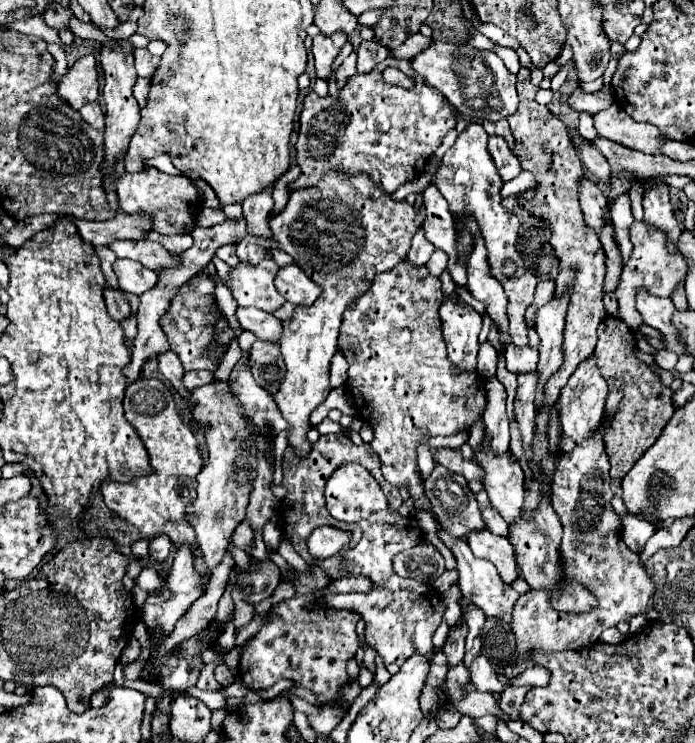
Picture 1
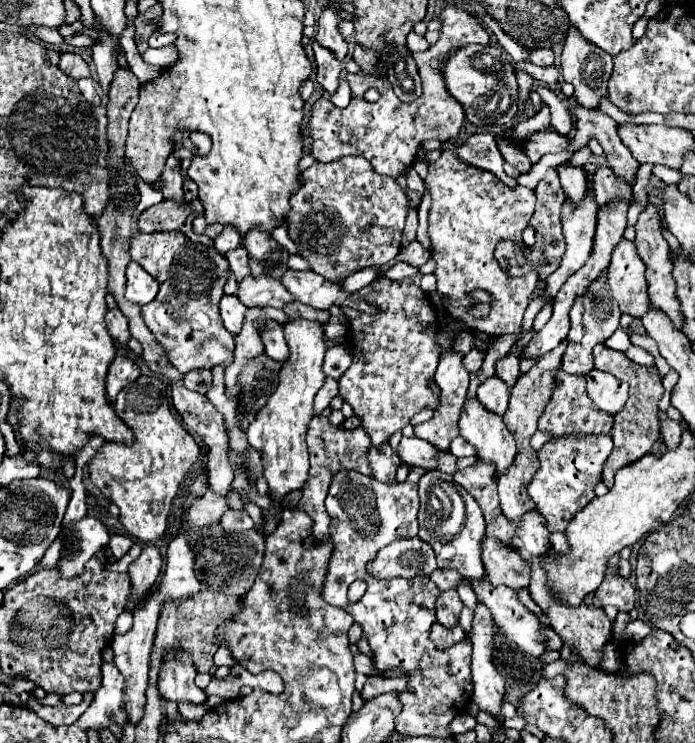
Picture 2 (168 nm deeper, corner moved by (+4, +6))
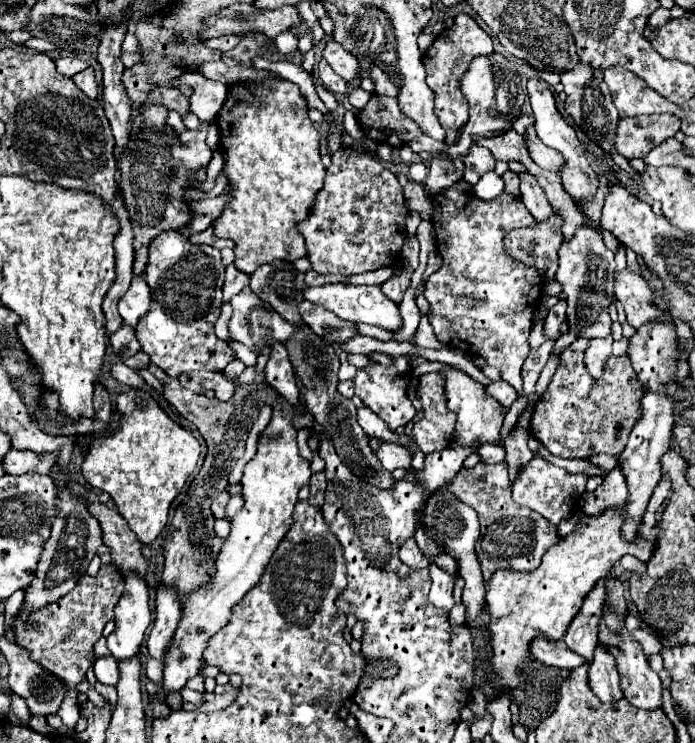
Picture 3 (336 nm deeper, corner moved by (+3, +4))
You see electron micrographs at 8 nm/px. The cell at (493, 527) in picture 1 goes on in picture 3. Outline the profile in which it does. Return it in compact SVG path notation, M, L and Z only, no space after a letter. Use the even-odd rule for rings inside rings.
M479 462L473 468L461 468L455 480L447 482L447 486L437 488L437 492L451 492L463 504L471 506L477 512L481 524L481 536L475 544L475 554L479 554L485 584L497 570L513 570L513 572L535 570L541 564L541 556L553 544L559 542L555 524L511 500L507 462L499 464Z

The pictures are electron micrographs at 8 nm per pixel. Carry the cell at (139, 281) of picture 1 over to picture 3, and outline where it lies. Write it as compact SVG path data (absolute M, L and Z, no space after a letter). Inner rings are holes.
M137 276L131 282L131 288L119 302L119 314L123 318L123 324L135 328L139 320L149 312L151 304L151 292L145 282L145 276Z

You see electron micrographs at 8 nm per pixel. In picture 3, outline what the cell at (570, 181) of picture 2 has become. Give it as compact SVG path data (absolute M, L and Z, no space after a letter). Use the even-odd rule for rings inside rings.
M527 126L527 130L523 132L523 136L525 136L525 142L527 142L527 150L529 150L531 160L533 160L537 166L545 168L545 170L559 172L559 168L561 168L561 164L563 164L559 152L555 152L555 150L549 148L549 146L545 146L545 144L537 138L533 126Z

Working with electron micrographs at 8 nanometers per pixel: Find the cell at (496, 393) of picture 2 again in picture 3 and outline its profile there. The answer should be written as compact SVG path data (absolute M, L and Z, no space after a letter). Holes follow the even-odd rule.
M493 382L493 384L489 384L487 386L487 394L497 398L503 406L511 406L517 400L515 388L511 388L511 384L507 384L507 382Z

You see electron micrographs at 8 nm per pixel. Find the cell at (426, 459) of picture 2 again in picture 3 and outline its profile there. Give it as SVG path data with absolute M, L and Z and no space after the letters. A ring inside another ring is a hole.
M383 442L383 444L379 444L375 454L381 460L383 468L387 468L389 472L393 472L397 468L409 468L411 466L411 456L409 456L407 448L399 446L399 444Z

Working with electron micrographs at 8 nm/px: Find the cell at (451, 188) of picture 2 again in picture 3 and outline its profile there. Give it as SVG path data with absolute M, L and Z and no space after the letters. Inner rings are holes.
M461 180L433 198L431 222L443 266L429 276L423 296L429 302L429 322L437 340L465 354L485 358L487 364L499 368L501 378L517 390L518 397L522 396L521 366L529 354L527 338L543 278L537 268L513 260L505 252L503 238L509 230L533 226L531 212L521 200L511 200L507 194L491 202L479 200L471 194L471 184Z

